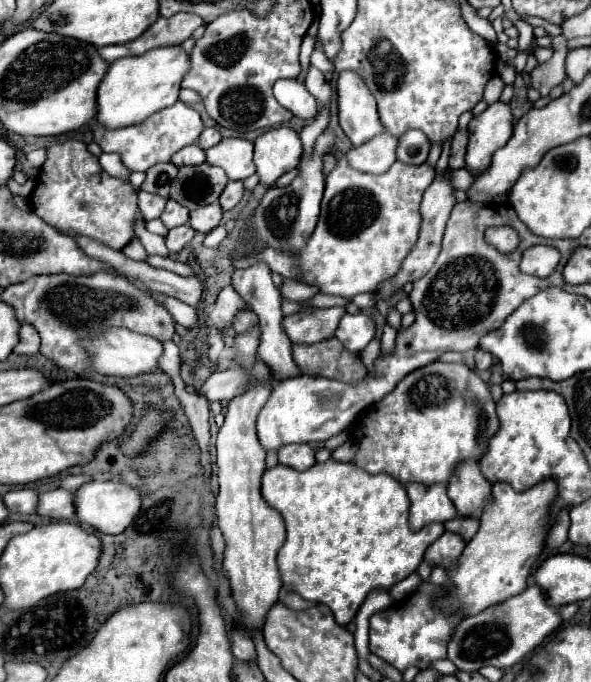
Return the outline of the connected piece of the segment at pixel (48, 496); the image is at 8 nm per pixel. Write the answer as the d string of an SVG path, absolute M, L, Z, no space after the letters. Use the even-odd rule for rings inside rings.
M53 489L39 495L37 501L37 515L49 517L55 521L69 521L75 517L73 495L65 489Z

